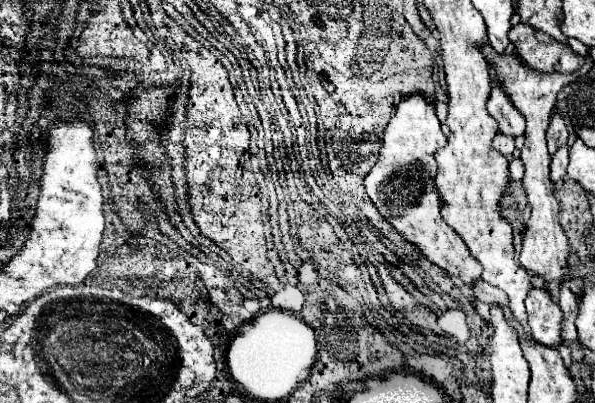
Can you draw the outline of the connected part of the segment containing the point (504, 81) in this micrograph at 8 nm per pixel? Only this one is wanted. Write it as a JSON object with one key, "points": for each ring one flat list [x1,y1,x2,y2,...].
{"points":[[480,46,484,58,488,60,488,64,494,68,496,72,496,80,500,84,500,88,504,88,504,94,510,98,510,102,520,110,520,114,526,118,526,142,524,148,520,150,520,160,524,162,524,178,522,178,522,186,530,204,530,218,526,222,526,234,524,234,524,242,522,242,522,266,526,270,536,272,536,276,544,278,546,282,562,282,568,266,568,254,570,254,570,246,566,240,566,234,558,222,558,202,554,198,554,184,550,180,550,154,546,150,546,128,550,124,550,116,552,110,556,106,556,96,558,92,572,84,578,74,560,74,560,72,538,72,528,68,526,64,522,64,514,54,498,54,492,46]]}

